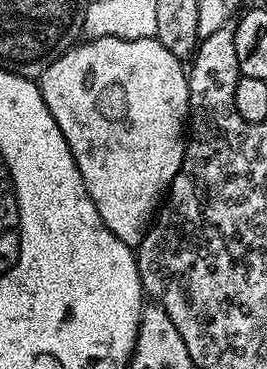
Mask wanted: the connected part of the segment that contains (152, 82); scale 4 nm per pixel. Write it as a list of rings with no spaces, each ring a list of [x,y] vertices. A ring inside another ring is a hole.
[[[100,37],[79,42],[65,51],[59,59],[52,61],[48,69],[40,77],[40,86],[44,105],[48,105],[48,113],[60,125],[60,133],[64,133],[64,141],[68,141],[68,149],[72,149],[72,157],[80,169],[80,177],[84,177],[84,189],[88,189],[88,197],[92,197],[92,205],[96,205],[96,213],[100,213],[100,221],[120,241],[124,241],[131,249],[137,249],[142,244],[142,237],[149,229],[164,196],[169,192],[170,183],[182,164],[186,152],[188,131],[188,116],[190,114],[190,81],[183,60],[178,59],[156,37],[153,39],[121,39],[120,37]]]

